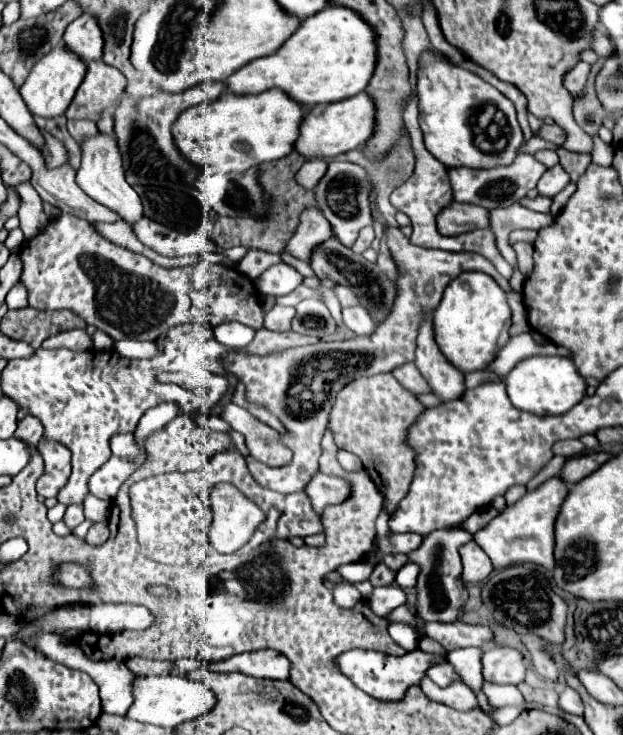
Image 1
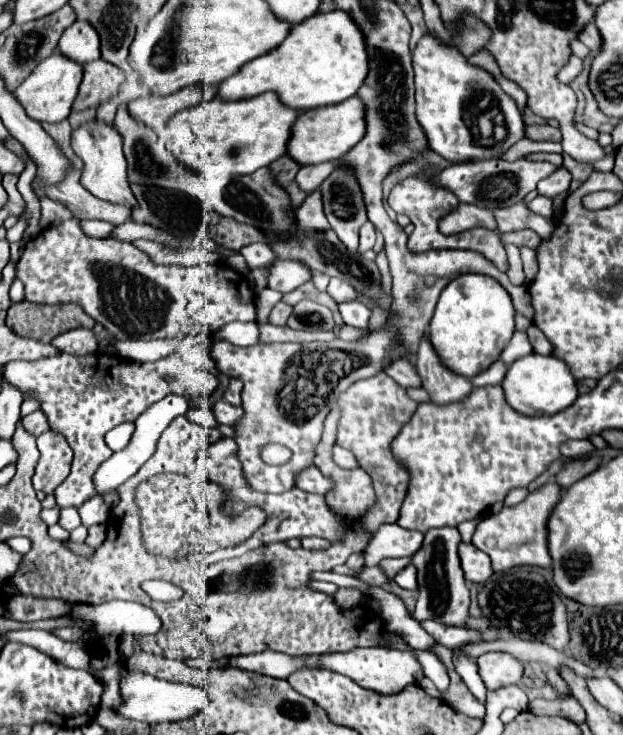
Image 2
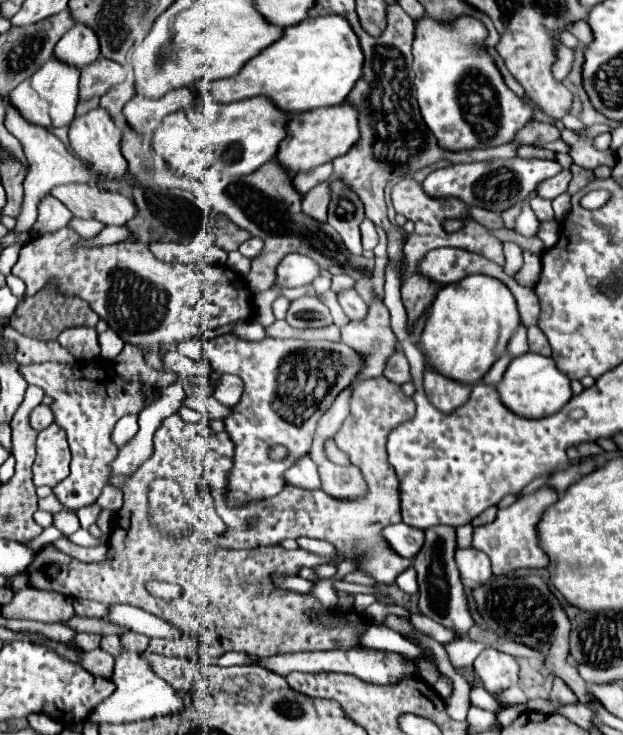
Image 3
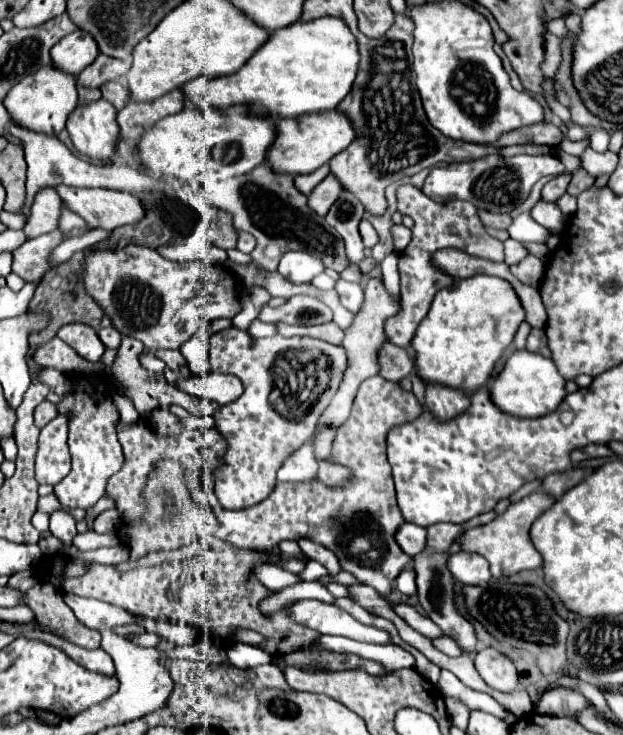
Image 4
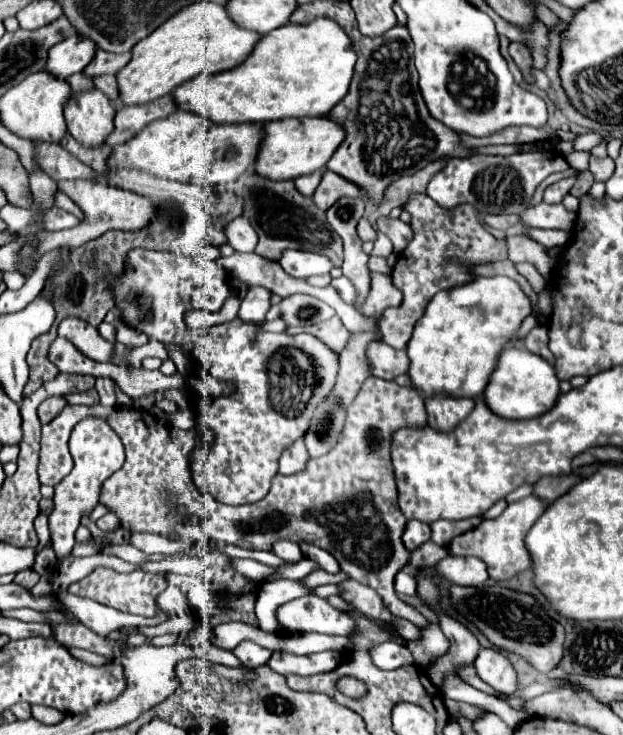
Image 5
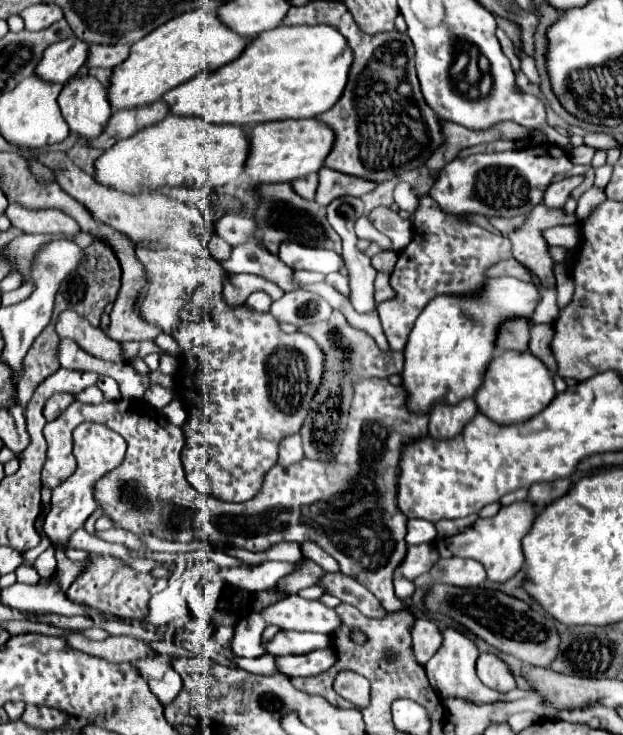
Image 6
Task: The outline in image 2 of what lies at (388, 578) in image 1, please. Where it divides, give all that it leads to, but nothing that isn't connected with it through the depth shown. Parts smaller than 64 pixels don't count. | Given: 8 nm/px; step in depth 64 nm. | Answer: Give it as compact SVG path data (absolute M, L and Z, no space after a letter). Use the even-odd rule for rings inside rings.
M374 566L374 568L364 568L364 572L360 574L360 578L362 578L364 582L368 582L370 586L382 586L382 584L388 582L388 578L384 576L384 572L380 572L378 566Z

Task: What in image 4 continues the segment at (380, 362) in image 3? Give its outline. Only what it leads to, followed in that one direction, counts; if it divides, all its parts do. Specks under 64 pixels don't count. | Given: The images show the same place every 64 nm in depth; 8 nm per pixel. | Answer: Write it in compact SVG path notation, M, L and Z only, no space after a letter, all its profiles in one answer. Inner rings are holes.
M370 280L366 290L364 290L364 306L362 310L356 314L354 322L344 330L344 340L342 340L342 346L346 348L346 354L348 354L348 368L344 372L344 380L336 392L336 396L332 398L330 406L326 408L326 412L320 416L320 422L318 422L318 432L322 428L332 428L336 430L338 426L342 426L342 422L348 418L350 414L350 408L352 408L352 402L354 402L354 396L356 396L356 390L360 386L360 382L364 382L366 378L370 376L376 376L380 372L380 364L376 360L376 352L380 352L382 344L388 342L386 338L386 332L384 332L384 324L390 316L394 316L400 308L398 300L392 300L390 294L386 292L382 280ZM318 460L318 464L320 464L320 468L318 468L320 482L328 484L330 488L344 486L352 478L352 470L350 468L344 468L344 466L338 466L338 464L330 464L326 460Z

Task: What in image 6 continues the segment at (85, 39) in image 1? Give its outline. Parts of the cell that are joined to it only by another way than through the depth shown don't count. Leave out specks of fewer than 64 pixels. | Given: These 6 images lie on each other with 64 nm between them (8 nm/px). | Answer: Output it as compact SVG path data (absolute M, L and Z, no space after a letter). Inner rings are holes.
M76 36L48 46L44 58L36 66L36 74L42 80L66 84L88 60L88 48L90 46Z

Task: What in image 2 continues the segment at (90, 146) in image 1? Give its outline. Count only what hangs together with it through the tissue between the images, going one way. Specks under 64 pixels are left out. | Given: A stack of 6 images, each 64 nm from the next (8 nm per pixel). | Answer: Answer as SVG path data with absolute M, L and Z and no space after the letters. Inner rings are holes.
M98 120L94 124L84 124L72 132L72 148L74 148L76 156L80 156L84 162L80 184L90 194L94 194L100 200L106 200L110 204L122 204L130 210L134 210L138 206L136 196L132 194L130 184L126 180L126 158L122 154L122 138L116 128L106 126Z

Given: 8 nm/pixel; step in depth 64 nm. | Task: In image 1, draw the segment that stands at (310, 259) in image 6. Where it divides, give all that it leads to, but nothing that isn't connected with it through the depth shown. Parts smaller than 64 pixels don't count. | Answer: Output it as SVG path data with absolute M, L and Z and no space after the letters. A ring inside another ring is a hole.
M278 262L278 264L270 266L264 274L260 274L254 284L260 294L278 298L278 296L290 294L300 282L302 282L302 274L298 274L296 268L292 268L284 262Z

